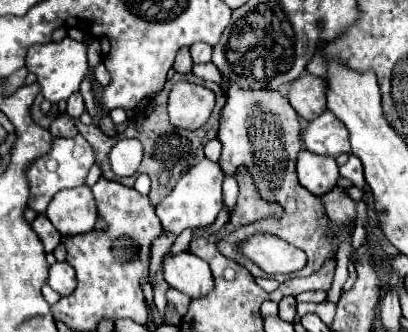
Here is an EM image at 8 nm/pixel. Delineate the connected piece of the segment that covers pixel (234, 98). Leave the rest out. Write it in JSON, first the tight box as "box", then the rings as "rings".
{"box":[217,84,331,276],"rings":[[[229,84],[227,90],[227,104],[221,110],[221,126],[219,126],[219,134],[217,138],[223,144],[223,152],[221,152],[221,168],[225,174],[235,174],[235,170],[245,164],[249,168],[249,172],[253,172],[253,178],[257,180],[257,188],[261,192],[261,196],[265,196],[265,200],[277,200],[283,208],[285,208],[285,216],[283,218],[267,218],[261,220],[261,230],[263,232],[271,232],[287,242],[291,242],[293,246],[305,250],[309,262],[307,266],[297,274],[297,276],[311,276],[313,272],[317,272],[325,258],[331,254],[331,244],[329,244],[329,218],[325,216],[323,204],[317,196],[309,194],[297,180],[297,172],[295,172],[295,156],[301,150],[301,124],[299,124],[299,116],[293,110],[293,106],[289,104],[289,100],[285,96],[281,96],[279,92],[245,92],[241,88],[237,88],[237,84]]]}

